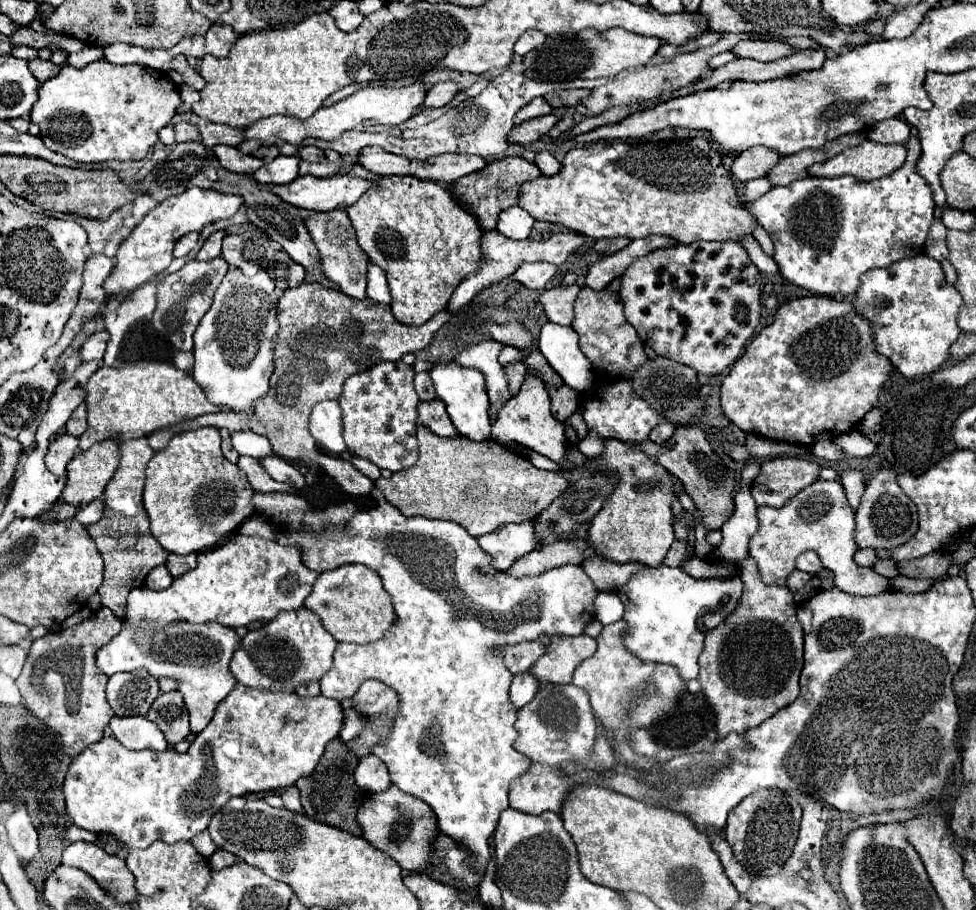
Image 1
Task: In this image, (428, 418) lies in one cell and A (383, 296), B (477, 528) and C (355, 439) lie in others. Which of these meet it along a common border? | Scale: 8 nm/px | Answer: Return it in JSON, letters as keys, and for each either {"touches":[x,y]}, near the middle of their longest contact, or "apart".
{"A":"apart","B":{"touches":[437,434]},"C":{"touches":[416,414]}}

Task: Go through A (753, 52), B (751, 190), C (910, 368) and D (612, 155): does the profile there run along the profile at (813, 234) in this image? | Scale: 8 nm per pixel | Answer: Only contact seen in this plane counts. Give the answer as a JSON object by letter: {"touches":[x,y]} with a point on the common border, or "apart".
{"A":"apart","B":{"touches":[760,197]},"C":{"touches":[883,267]},"D":{"touches":[750,213]}}

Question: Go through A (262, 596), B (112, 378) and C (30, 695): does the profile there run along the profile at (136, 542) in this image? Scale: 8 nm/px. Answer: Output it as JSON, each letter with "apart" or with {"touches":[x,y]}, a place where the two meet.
{"A":{"touches":[126,599]},"B":{"touches":[132,438]},"C":{"touches":[112,612]}}

